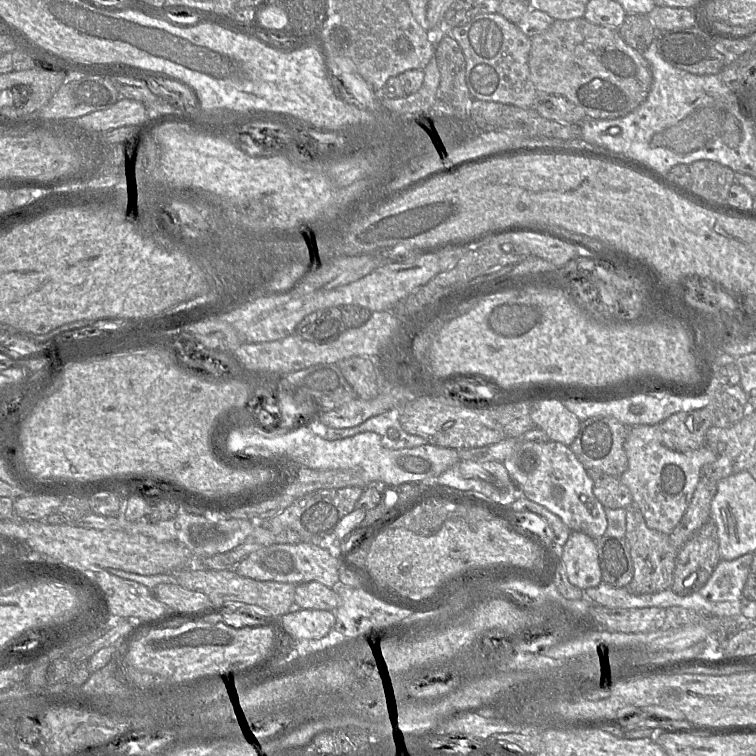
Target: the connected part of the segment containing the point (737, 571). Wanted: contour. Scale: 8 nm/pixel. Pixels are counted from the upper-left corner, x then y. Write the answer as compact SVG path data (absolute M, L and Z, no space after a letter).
M754 553L734 560L720 560L707 583L699 593L712 602L737 601L742 597Z

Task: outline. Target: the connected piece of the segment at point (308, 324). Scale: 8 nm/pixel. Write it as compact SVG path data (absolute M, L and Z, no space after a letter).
M359 305L320 309L304 317L294 334L317 344L332 342L347 328L363 325L371 314L369 309Z

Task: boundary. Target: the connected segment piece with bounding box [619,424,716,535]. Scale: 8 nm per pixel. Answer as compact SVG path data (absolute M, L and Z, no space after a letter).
M659 424L628 427L624 450L628 459L627 470L619 477L632 495L632 501L639 507L646 525L656 531L669 535L686 512L693 493L700 481L700 471L706 464L716 460L714 453L707 447L678 452L667 448L661 441Z

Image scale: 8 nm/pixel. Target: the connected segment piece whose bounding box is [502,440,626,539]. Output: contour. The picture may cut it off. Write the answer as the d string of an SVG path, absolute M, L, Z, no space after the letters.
M521 440L518 449L502 464L525 498L557 515L571 531L583 532L593 539L603 535L624 538L626 509L605 508L599 502L593 493L593 480L569 446Z

